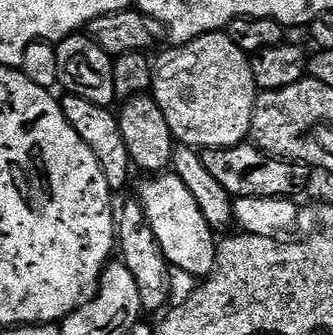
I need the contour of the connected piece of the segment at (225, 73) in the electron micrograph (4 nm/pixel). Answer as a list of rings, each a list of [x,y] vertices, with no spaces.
[[[225,31],[206,32],[192,42],[166,52],[162,61],[154,64],[152,97],[164,112],[165,121],[179,145],[195,150],[207,148],[235,148],[250,135],[250,123],[254,114],[256,89],[252,78],[250,57]]]

